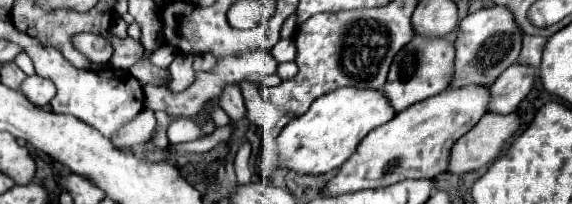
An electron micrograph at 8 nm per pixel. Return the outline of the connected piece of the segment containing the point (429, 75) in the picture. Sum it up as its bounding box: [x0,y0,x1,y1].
[382,35,454,113]

